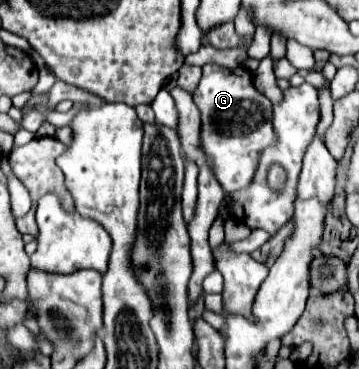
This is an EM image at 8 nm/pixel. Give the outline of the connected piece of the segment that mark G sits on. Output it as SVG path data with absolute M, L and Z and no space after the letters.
M206 64L202 70L202 80L194 90L194 102L202 114L200 148L224 192L236 192L252 182L260 152L274 142L272 102L254 88L250 72L242 66L230 70L218 64Z

